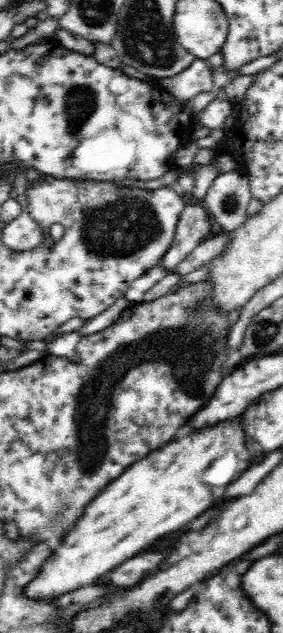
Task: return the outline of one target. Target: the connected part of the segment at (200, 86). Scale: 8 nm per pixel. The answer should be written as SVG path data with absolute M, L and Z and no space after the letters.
M197 58L186 70L156 82L179 100L190 100L201 92L217 90L212 81L212 67L207 59Z

